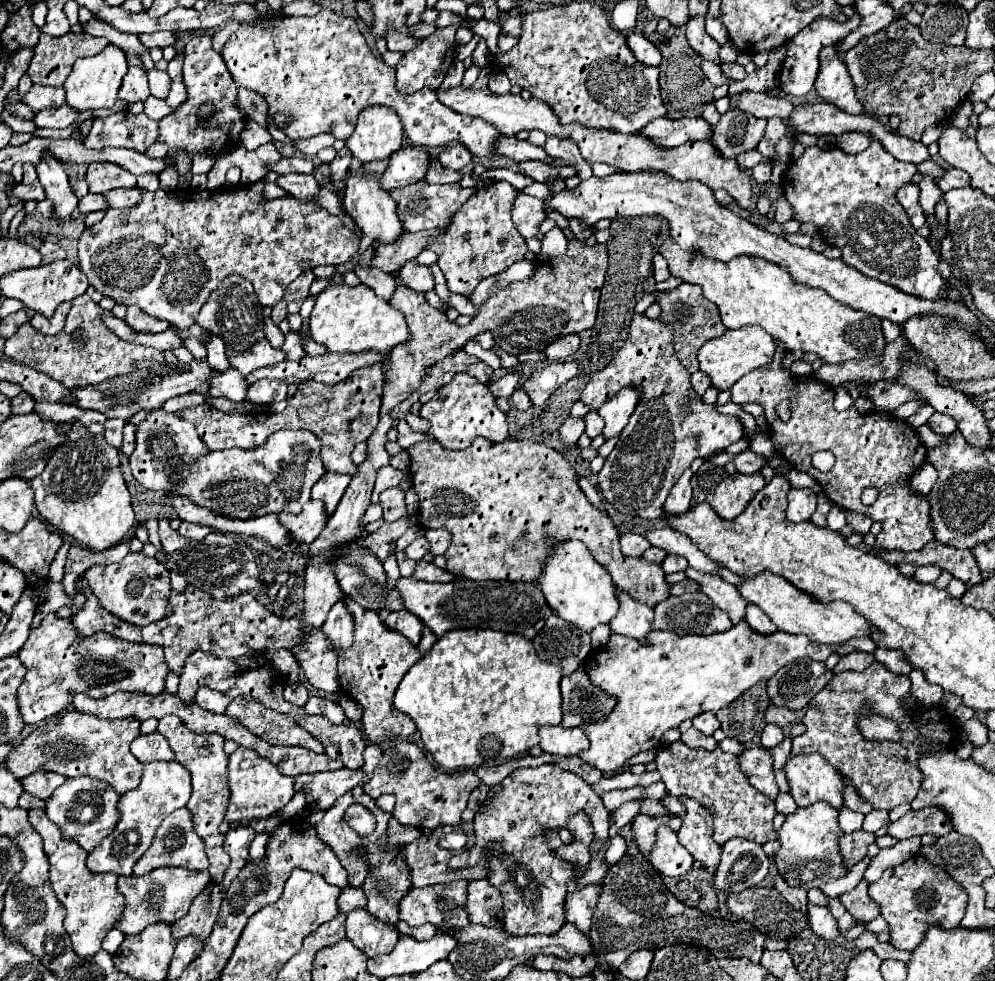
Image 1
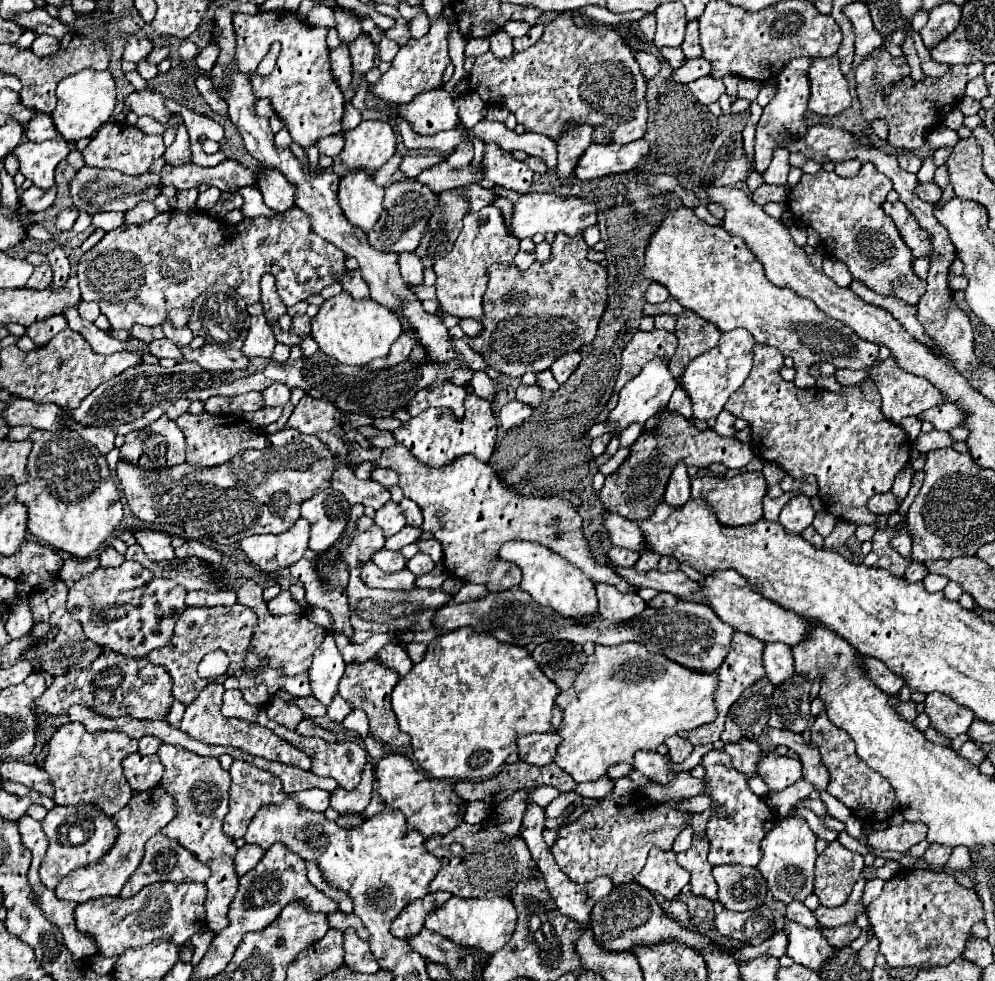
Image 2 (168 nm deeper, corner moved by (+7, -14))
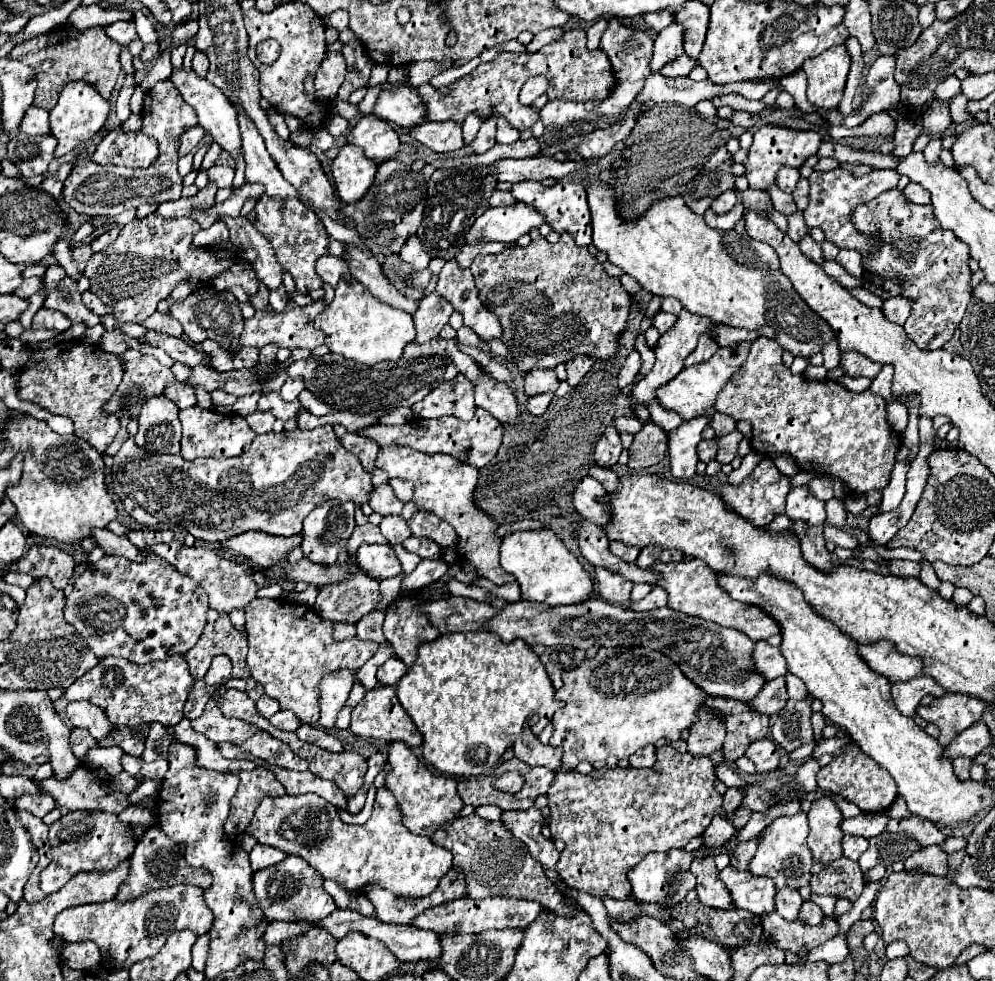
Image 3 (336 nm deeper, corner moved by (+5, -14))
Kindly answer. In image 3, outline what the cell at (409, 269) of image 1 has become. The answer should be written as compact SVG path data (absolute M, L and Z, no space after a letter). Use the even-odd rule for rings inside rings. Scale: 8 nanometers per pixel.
M410 235L410 239L406 241L406 247L402 247L402 251L400 251L400 259L410 263L414 267L414 271L422 271L428 267L430 255L420 245L420 239L416 235Z

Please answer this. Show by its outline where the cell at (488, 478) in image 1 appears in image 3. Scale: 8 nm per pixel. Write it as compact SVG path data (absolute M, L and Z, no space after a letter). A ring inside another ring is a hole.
M380 447L376 467L384 469L390 477L398 479L408 479L414 483L414 503L418 505L420 511L428 511L446 523L454 527L458 533L458 557L460 563L472 565L478 573L478 577L486 577L494 585L506 585L514 583L516 579L506 573L500 567L500 537L496 535L498 523L476 509L474 505L474 489L478 483L478 469L472 465L466 465L450 455L424 455L418 451L412 451L408 447Z

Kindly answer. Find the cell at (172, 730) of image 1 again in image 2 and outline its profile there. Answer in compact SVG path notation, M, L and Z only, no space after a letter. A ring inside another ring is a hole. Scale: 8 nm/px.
M162 743L158 749L158 757L164 765L162 785L170 795L178 801L176 817L162 829L162 833L170 839L176 839L182 847L196 853L196 857L210 867L212 875L206 881L206 923L212 931L220 931L228 925L228 905L238 887L238 875L234 871L234 855L236 845L222 831L222 821L228 813L228 787L230 775L224 771L216 757L200 757L192 751L186 751L176 745Z

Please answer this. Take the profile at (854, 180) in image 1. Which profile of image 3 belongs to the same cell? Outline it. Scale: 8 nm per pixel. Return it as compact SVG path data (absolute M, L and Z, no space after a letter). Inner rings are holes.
M838 167L834 171L828 171L828 173L820 173L820 171L814 171L808 181L810 181L810 203L804 211L804 219L808 223L808 227L820 227L826 235L826 241L834 243L836 247L840 249L856 249L860 251L862 255L866 253L872 253L876 249L876 239L868 237L868 235L862 235L860 231L856 231L852 219L850 219L850 211L860 205L860 203L866 203L874 197L878 197L880 193L884 191L890 191L898 185L898 179L900 175L896 171L890 171L890 169L876 169L864 177L854 177L850 171Z

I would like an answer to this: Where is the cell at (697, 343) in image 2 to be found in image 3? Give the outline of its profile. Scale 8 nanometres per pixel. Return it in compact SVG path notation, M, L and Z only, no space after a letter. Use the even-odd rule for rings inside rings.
M704 335L704 337L700 337L698 347L696 347L688 357L686 357L684 365L686 365L686 367L690 367L690 365L702 363L702 361L708 361L708 359L716 353L716 349L718 349L718 343L716 343L714 339L708 339L708 337Z

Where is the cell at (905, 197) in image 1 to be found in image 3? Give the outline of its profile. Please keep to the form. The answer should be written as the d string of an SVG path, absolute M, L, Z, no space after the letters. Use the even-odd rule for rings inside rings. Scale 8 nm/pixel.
M892 189L886 191L866 203L862 203L860 207L854 207L852 211L852 223L854 227L870 237L880 237L878 241L878 249L866 257L862 255L862 267L866 275L878 275L882 279L894 279L900 283L902 291L900 295L912 301L912 313L904 323L904 331L908 335L908 339L912 343L916 343L918 349L942 349L954 335L954 331L960 325L960 319L966 311L966 305L972 297L972 271L968 269L968 247L952 233L940 227L938 219L936 219L936 227L934 227L934 207L932 205L914 205L910 203L900 189Z

